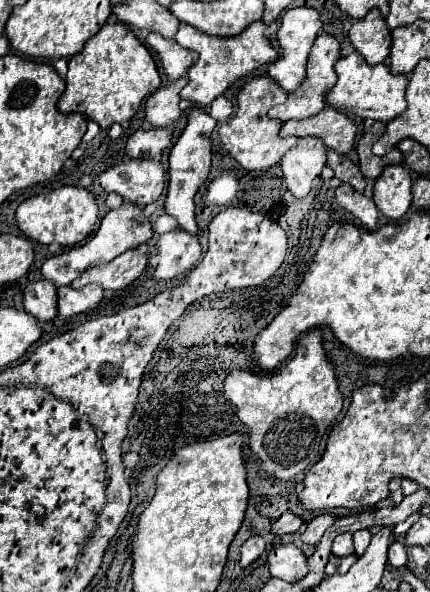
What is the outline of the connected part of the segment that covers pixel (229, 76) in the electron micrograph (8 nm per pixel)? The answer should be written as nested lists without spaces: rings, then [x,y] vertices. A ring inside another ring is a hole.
[[[256,20],[252,22],[248,28],[244,28],[244,32],[232,36],[232,38],[220,38],[220,36],[210,36],[204,34],[196,28],[192,28],[190,24],[180,24],[174,40],[178,44],[182,44],[184,48],[190,48],[194,52],[198,52],[198,60],[192,64],[192,68],[188,70],[188,84],[182,88],[180,98],[192,102],[194,106],[200,108],[208,108],[212,104],[212,100],[220,94],[224,94],[236,80],[244,78],[246,74],[254,72],[256,68],[270,64],[278,58],[278,52],[270,46],[268,38],[264,36],[264,22]]]

